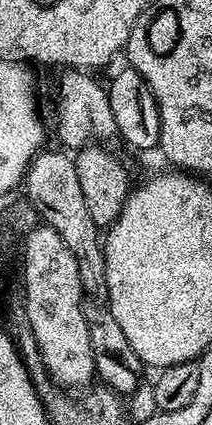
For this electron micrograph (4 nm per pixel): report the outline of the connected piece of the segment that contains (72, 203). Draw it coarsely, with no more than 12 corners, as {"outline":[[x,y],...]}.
{"outline":[[43,150],[30,207],[76,258],[96,377],[128,396],[143,363],[111,315],[99,228],[73,158]]}

